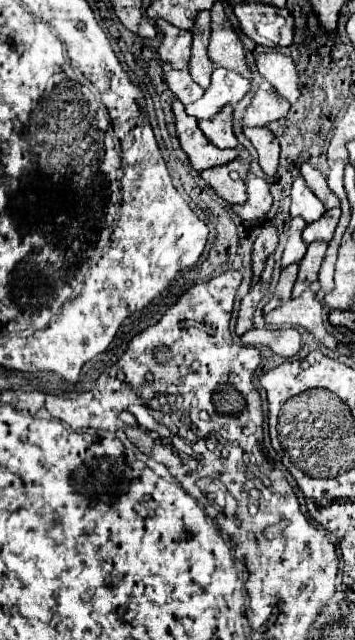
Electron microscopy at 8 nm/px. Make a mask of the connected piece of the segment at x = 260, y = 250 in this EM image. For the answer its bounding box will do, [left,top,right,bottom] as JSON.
[251,222,279,282]

